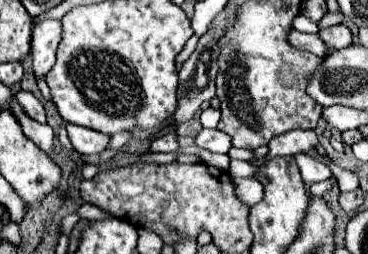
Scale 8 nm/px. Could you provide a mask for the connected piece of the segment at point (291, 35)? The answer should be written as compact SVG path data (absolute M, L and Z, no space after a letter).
M290 29L288 35L286 35L288 43L296 49L302 49L302 51L308 51L308 53L314 53L314 55L326 55L330 51L330 47L326 47L326 43L316 35L316 33L300 33L296 29Z

